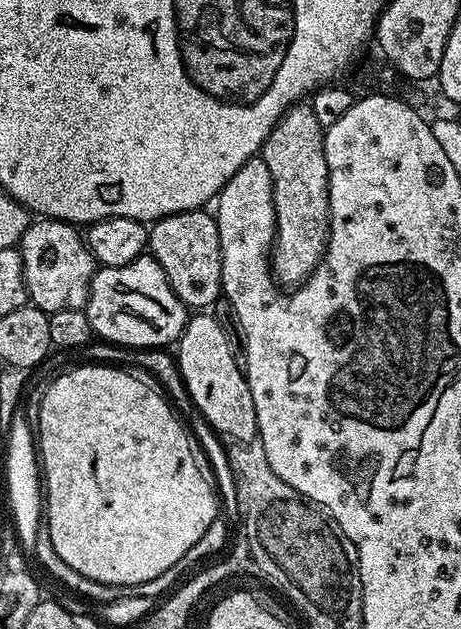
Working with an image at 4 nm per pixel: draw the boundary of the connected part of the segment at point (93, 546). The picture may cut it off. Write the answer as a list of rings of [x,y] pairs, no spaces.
[[[84,363],[81,366],[81,369],[72,369],[69,373],[62,374],[53,385],[49,384],[41,403],[38,422],[40,428],[40,433],[38,429],[38,457],[42,462],[42,481],[46,486],[46,528],[50,535],[50,543],[54,551],[62,555],[63,561],[70,563],[74,571],[86,575],[86,579],[129,587],[145,585],[147,581],[153,581],[158,575],[174,568],[186,555],[186,551],[190,551],[190,547],[194,547],[194,543],[198,543],[198,539],[206,535],[210,523],[218,519],[216,513],[218,493],[216,489],[208,493],[204,482],[195,479],[194,467],[190,467],[190,458],[188,458],[188,442],[184,440],[180,428],[176,425],[177,414],[174,415],[168,410],[167,400],[160,401],[159,392],[152,393],[150,386],[141,385],[136,378],[139,376],[127,368],[99,363]]]

